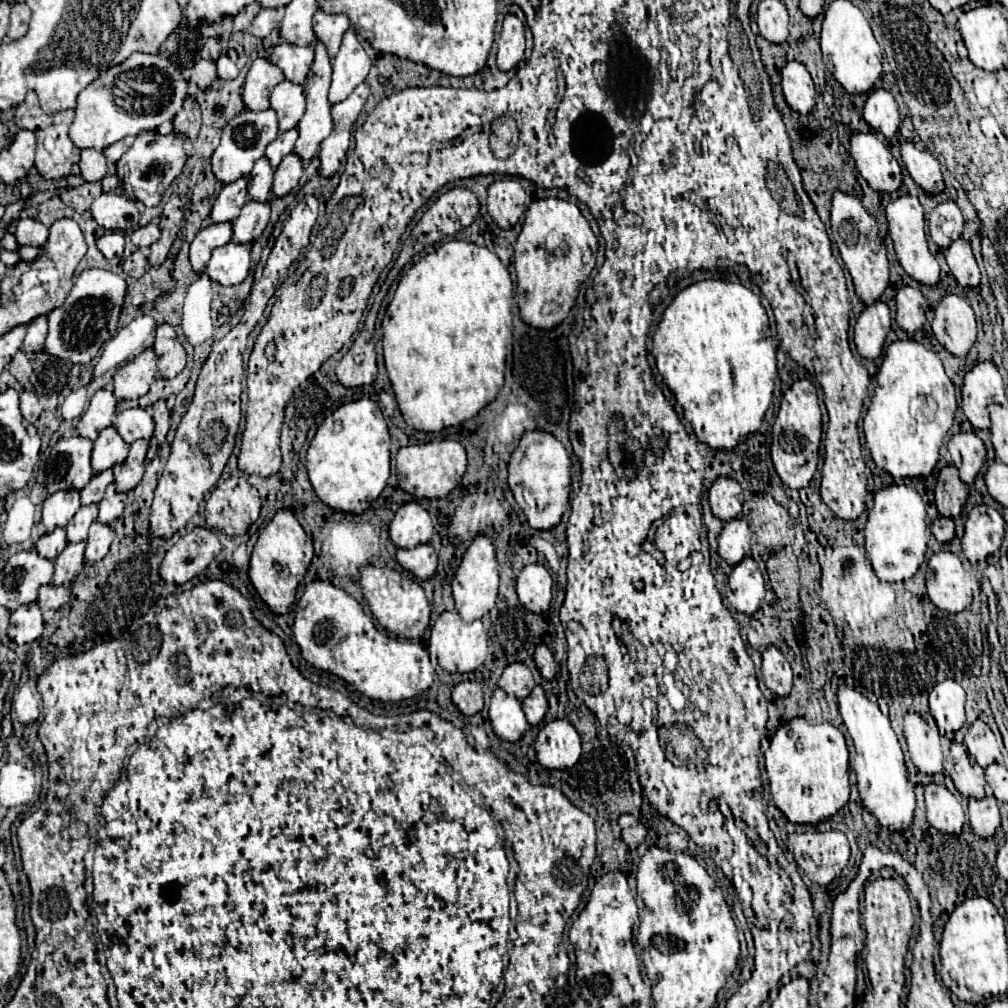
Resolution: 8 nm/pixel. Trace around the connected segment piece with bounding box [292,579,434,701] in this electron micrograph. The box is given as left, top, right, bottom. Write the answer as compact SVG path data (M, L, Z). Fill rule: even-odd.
M316 579L306 585L304 595L300 597L300 601L294 607L294 613L296 613L296 619L294 619L292 631L294 631L296 643L300 645L302 657L310 665L346 679L350 685L354 685L366 697L378 699L378 701L402 701L402 699L410 699L418 693L426 691L432 685L434 669L430 665L428 651L414 641L392 639L392 637L380 633L374 627L372 619L362 611L362 605L352 595L348 595L344 589Z

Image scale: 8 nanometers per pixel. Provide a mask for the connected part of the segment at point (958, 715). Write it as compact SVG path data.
M944 679L930 691L930 711L942 731L952 733L964 725L964 701L964 689L954 679Z

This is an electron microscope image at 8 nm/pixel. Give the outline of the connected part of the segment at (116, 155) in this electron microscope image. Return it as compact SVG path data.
M126 137L126 139L120 139L120 141L116 141L116 143L112 143L110 147L106 147L104 149L104 155L112 161L112 163L116 163L126 151L128 151L128 147L132 145L132 141L134 141L134 137Z

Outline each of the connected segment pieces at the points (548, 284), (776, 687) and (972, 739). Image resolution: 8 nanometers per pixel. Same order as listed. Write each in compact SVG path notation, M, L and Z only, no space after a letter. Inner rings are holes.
M546 197L532 201L532 205L526 211L522 231L514 243L514 265L516 265L516 281L518 281L518 307L522 321L532 325L532 327L542 327L542 329L552 329L560 325L580 291L580 285L588 279L588 275L594 269L596 263L596 251L598 251L598 239L590 229L590 223L586 217L580 213L576 203L558 199L558 197Z
M770 645L766 647L766 651L762 653L762 677L766 687L776 693L776 695L788 695L792 689L792 667L786 661L784 653Z
M980 719L970 725L964 743L980 767L988 767L990 763L1000 759L1000 747L996 743L996 737L990 727Z

